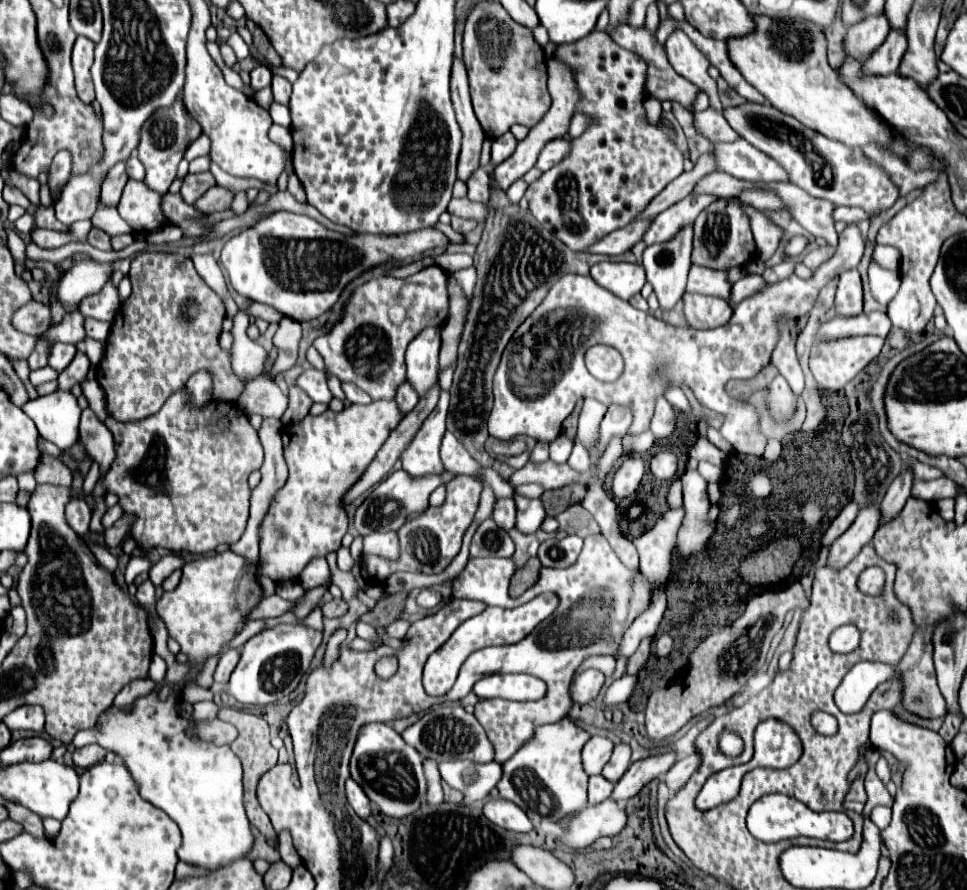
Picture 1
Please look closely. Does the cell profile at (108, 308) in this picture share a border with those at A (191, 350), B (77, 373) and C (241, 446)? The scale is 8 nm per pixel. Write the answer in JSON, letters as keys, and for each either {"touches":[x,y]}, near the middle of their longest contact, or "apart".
{"A":{"touches":[115,312]},"B":"apart","C":"apart"}

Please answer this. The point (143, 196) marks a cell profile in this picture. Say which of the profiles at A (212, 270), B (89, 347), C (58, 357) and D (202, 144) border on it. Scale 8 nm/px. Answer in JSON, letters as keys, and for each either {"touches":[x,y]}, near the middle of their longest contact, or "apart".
{"A":"apart","B":"apart","C":"apart","D":"apart"}

